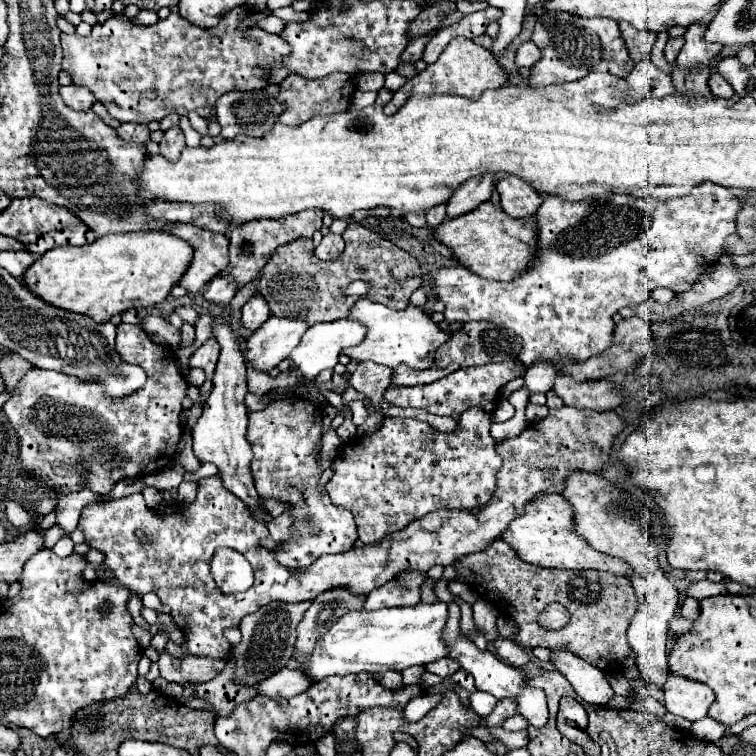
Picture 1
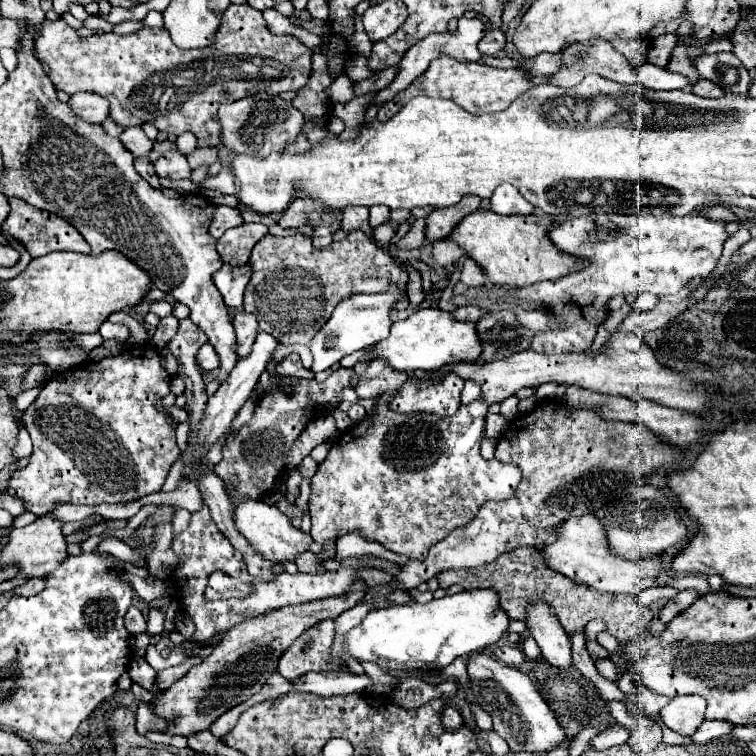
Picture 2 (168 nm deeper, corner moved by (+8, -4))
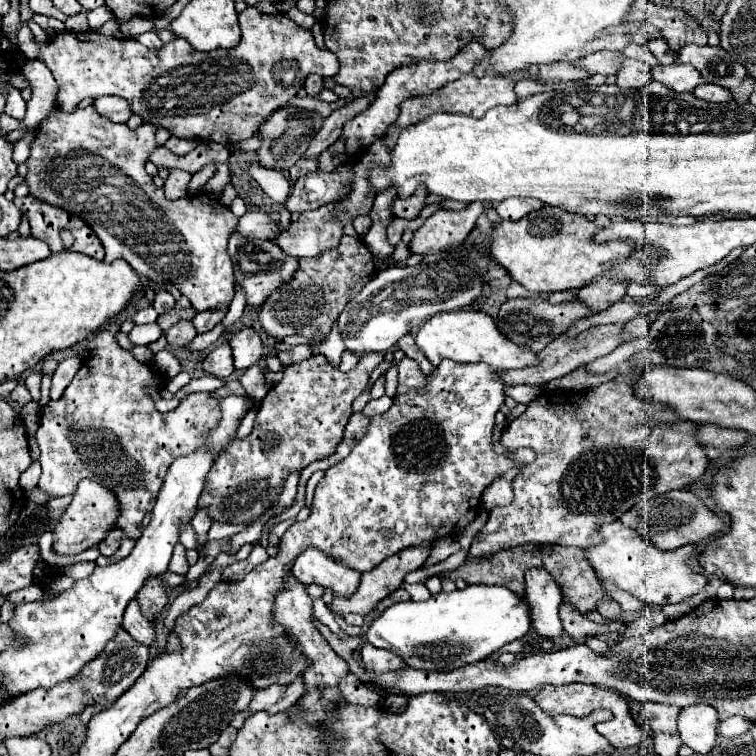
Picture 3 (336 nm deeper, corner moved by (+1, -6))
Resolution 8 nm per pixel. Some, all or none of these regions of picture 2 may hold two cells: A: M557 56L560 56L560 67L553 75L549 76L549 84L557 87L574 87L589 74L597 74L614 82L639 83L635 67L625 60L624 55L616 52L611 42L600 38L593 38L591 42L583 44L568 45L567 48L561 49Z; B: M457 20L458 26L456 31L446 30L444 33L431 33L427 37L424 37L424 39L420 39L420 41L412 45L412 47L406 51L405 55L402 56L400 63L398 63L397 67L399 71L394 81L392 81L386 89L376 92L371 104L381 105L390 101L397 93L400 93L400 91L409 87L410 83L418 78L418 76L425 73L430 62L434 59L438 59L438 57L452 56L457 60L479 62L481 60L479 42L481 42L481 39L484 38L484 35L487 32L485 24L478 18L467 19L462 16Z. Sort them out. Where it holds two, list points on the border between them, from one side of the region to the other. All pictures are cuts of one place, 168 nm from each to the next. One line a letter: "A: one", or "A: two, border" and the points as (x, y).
A: one
B: one

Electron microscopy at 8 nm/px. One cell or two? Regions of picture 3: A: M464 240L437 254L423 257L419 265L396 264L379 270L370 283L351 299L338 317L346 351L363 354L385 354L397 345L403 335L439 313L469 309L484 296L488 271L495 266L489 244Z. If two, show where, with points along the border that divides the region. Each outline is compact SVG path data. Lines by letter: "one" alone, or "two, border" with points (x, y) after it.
A: one

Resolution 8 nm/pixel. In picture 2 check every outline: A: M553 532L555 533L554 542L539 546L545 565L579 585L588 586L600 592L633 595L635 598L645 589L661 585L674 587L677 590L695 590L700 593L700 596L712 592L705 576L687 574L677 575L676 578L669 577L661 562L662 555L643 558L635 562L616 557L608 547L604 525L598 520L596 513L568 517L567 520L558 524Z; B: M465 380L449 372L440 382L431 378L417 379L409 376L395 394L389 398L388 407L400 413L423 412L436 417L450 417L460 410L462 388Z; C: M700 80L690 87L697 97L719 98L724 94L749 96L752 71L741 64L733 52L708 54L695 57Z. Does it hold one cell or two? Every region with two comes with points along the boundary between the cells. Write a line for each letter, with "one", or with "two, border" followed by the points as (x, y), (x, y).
A: one
B: one
C: two, border (700, 78), (708, 78), (715, 82), (725, 93)

